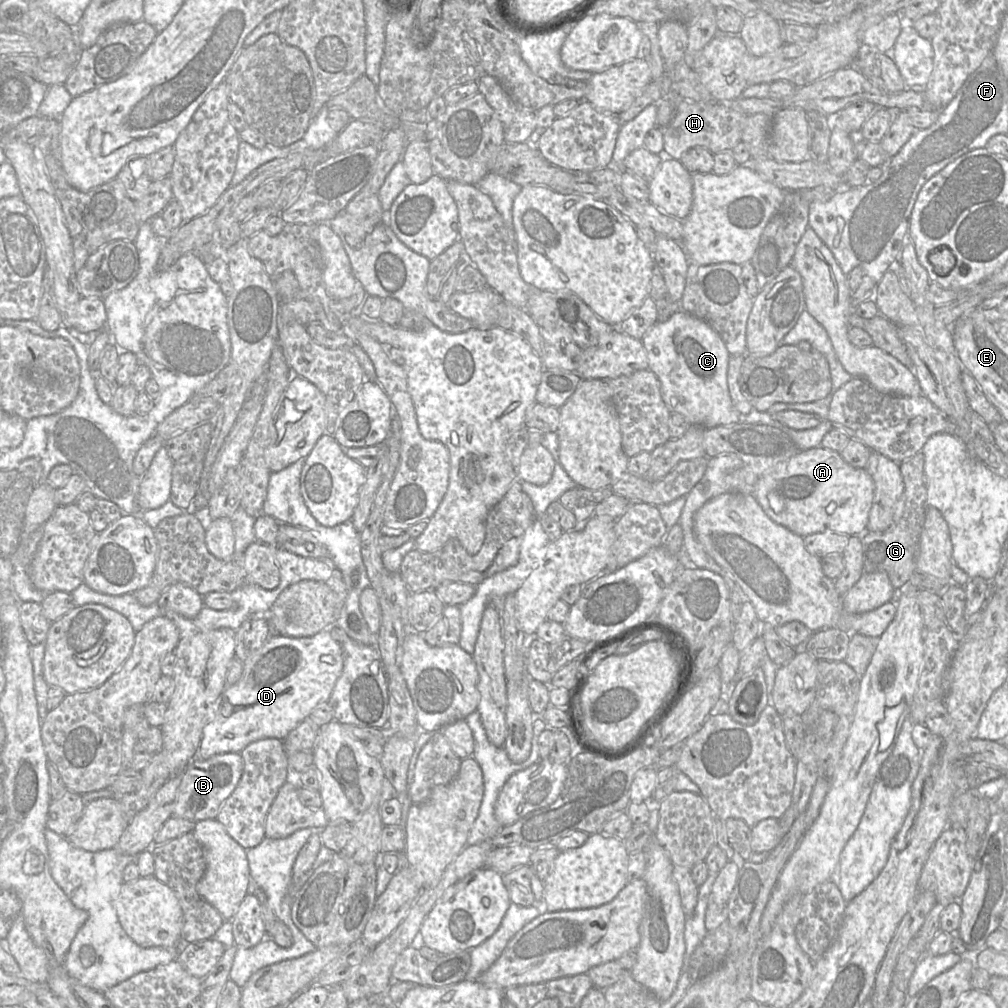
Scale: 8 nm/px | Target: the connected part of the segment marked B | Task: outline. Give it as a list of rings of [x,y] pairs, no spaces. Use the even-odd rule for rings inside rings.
[[[221,753],[205,760],[194,758],[182,773],[173,816],[193,822],[216,819],[223,803],[236,789],[243,768],[241,753]]]

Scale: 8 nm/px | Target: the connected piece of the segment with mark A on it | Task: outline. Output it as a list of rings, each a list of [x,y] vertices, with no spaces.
[[[818,446],[799,451],[765,472],[756,483],[753,496],[774,522],[801,537],[814,533],[838,532],[861,538],[869,533],[866,528],[874,491],[874,482],[865,469],[854,468],[842,459],[839,452]]]

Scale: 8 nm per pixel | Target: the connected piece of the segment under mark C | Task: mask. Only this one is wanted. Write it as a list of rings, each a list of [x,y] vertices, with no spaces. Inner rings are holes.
[[[679,309],[666,321],[654,324],[641,341],[647,352],[649,370],[658,377],[662,399],[671,413],[681,414],[690,425],[704,428],[733,425],[742,420],[743,416],[734,407],[728,389],[730,354],[721,336],[707,322]]]

